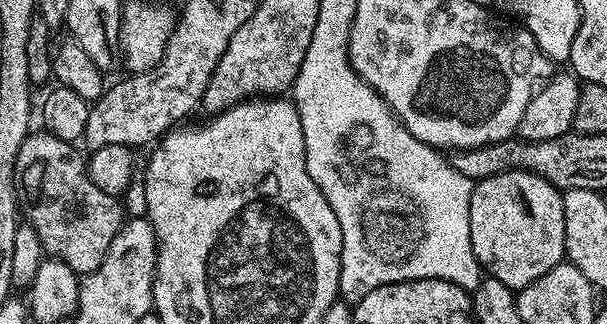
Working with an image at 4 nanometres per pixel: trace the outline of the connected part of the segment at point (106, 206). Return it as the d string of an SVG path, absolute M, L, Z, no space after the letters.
M32 133L24 141L18 158L24 165L20 171L20 199L24 204L24 215L29 226L36 229L42 242L42 250L47 256L62 259L79 277L92 273L104 261L108 249L112 245L112 237L120 233L124 222L122 215L123 200L117 195L104 193L92 181L87 156L81 155L75 144L64 141L49 133Z

